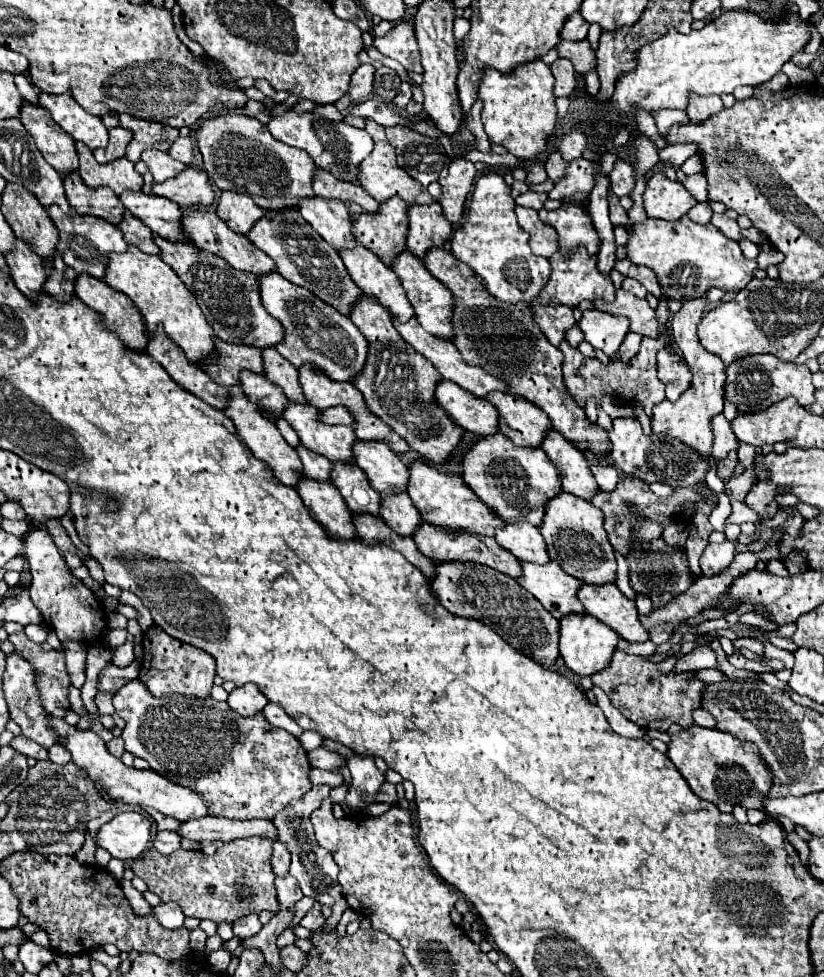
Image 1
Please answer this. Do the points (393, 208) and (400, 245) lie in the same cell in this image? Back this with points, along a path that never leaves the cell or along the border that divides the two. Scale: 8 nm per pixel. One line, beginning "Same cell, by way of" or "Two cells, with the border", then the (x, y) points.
Same cell, by way of (393, 230)

